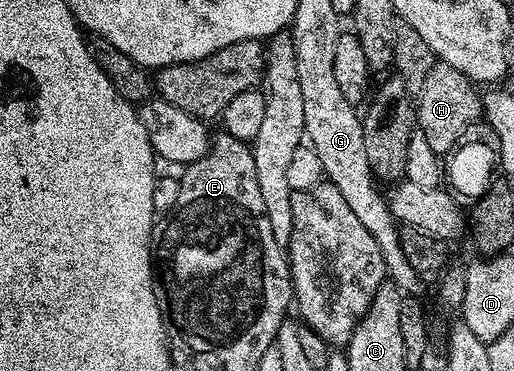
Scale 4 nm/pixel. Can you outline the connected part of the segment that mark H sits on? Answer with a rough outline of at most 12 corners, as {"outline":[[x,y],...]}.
{"outline":[[434,63],[415,124],[439,158],[482,119],[482,93]]}

